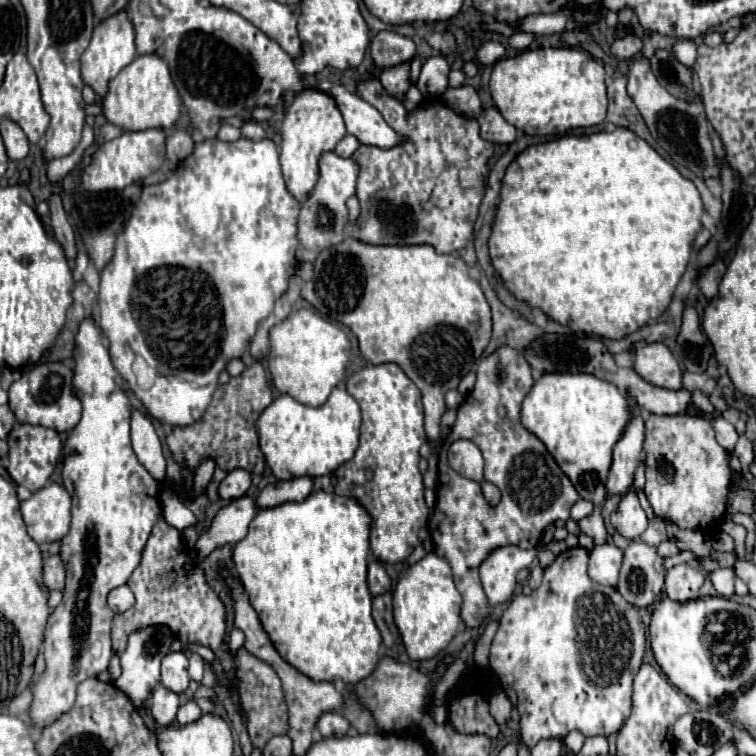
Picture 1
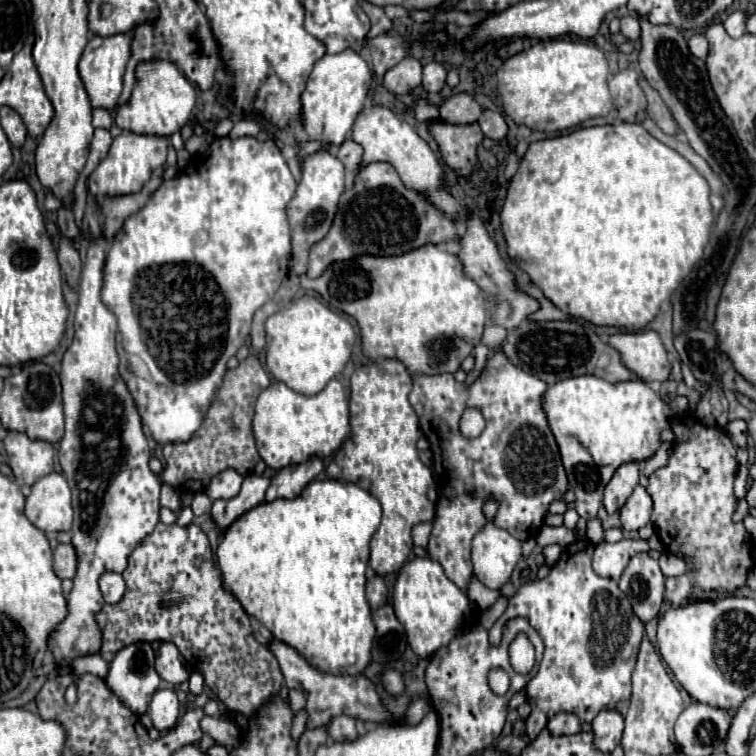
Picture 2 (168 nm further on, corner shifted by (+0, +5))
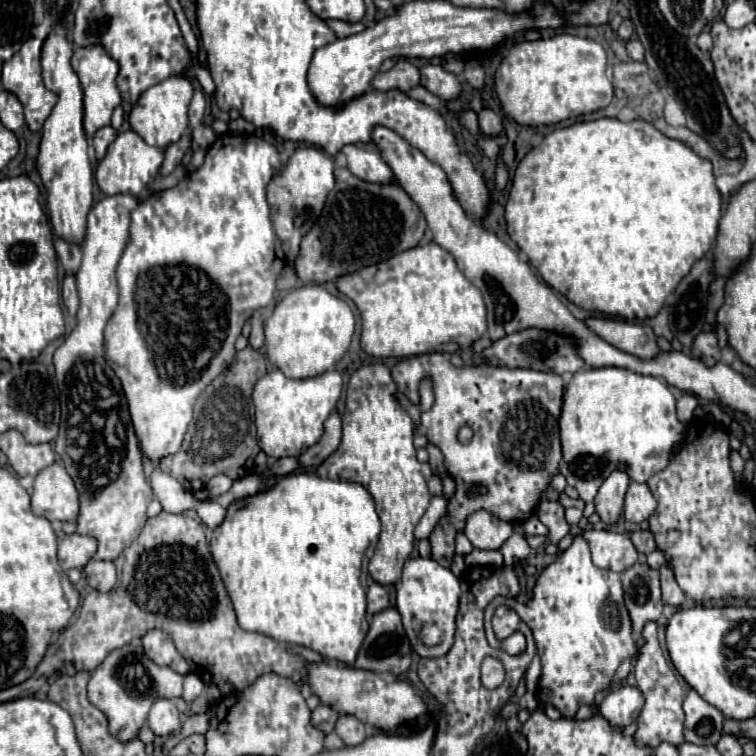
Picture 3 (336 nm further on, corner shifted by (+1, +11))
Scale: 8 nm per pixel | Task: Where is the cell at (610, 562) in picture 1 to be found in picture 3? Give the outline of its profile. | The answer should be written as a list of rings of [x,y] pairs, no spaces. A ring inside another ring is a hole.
[[[586,529],[582,537],[592,549],[594,565],[600,569],[622,573],[638,561],[638,551],[628,535],[606,529]]]

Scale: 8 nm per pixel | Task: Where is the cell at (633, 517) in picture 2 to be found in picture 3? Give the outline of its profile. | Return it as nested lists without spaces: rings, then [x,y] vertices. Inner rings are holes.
[[[632,481],[626,491],[626,501],[624,501],[624,517],[626,521],[632,523],[642,523],[648,519],[656,509],[656,501],[648,489],[646,483],[636,483]]]

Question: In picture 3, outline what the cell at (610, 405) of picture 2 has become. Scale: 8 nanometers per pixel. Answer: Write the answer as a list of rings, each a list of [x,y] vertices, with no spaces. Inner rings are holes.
[[[610,366],[582,369],[574,373],[572,379],[566,383],[562,397],[560,439],[564,463],[560,465],[560,473],[566,477],[568,485],[580,493],[580,499],[586,505],[584,517],[590,517],[594,513],[594,497],[598,493],[598,487],[614,469],[622,467],[632,481],[646,483],[654,473],[662,471],[668,465],[670,449],[682,439],[682,433],[684,425],[676,419],[676,399],[666,381]]]

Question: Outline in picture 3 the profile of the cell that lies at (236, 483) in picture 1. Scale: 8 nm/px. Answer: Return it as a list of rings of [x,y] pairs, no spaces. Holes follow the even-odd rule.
[[[220,473],[220,475],[216,475],[216,477],[212,477],[210,481],[208,481],[208,485],[206,485],[206,489],[212,493],[212,495],[222,495],[222,493],[226,493],[230,487],[232,487],[232,479],[230,477],[226,477],[224,473]]]

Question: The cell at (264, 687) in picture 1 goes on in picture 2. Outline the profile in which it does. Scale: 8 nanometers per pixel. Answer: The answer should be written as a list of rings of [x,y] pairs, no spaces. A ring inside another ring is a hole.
[[[159,523],[155,531],[147,535],[147,539],[143,539],[139,547],[135,547],[135,551],[129,555],[127,569],[121,575],[127,585],[123,599],[113,605],[105,603],[99,615],[95,615],[95,621],[103,631],[99,655],[105,661],[111,663],[115,653],[131,643],[171,641],[185,657],[191,671],[197,671],[205,677],[205,685],[211,689],[211,693],[229,711],[241,713],[245,717],[253,717],[261,703],[271,699],[271,695],[281,689],[283,673],[279,669],[279,663],[275,655],[267,647],[257,643],[257,639],[253,637],[251,621],[243,607],[227,591],[223,591],[221,575],[213,563],[209,539],[201,531],[201,527],[197,527],[195,523],[187,527],[181,527],[177,523]]]

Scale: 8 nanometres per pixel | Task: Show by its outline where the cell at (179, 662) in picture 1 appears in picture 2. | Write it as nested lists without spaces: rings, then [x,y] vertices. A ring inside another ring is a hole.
[[[161,643],[161,647],[155,653],[155,669],[161,679],[167,683],[179,685],[185,683],[191,675],[191,669],[187,667],[187,661],[179,653],[179,649],[173,643]]]

